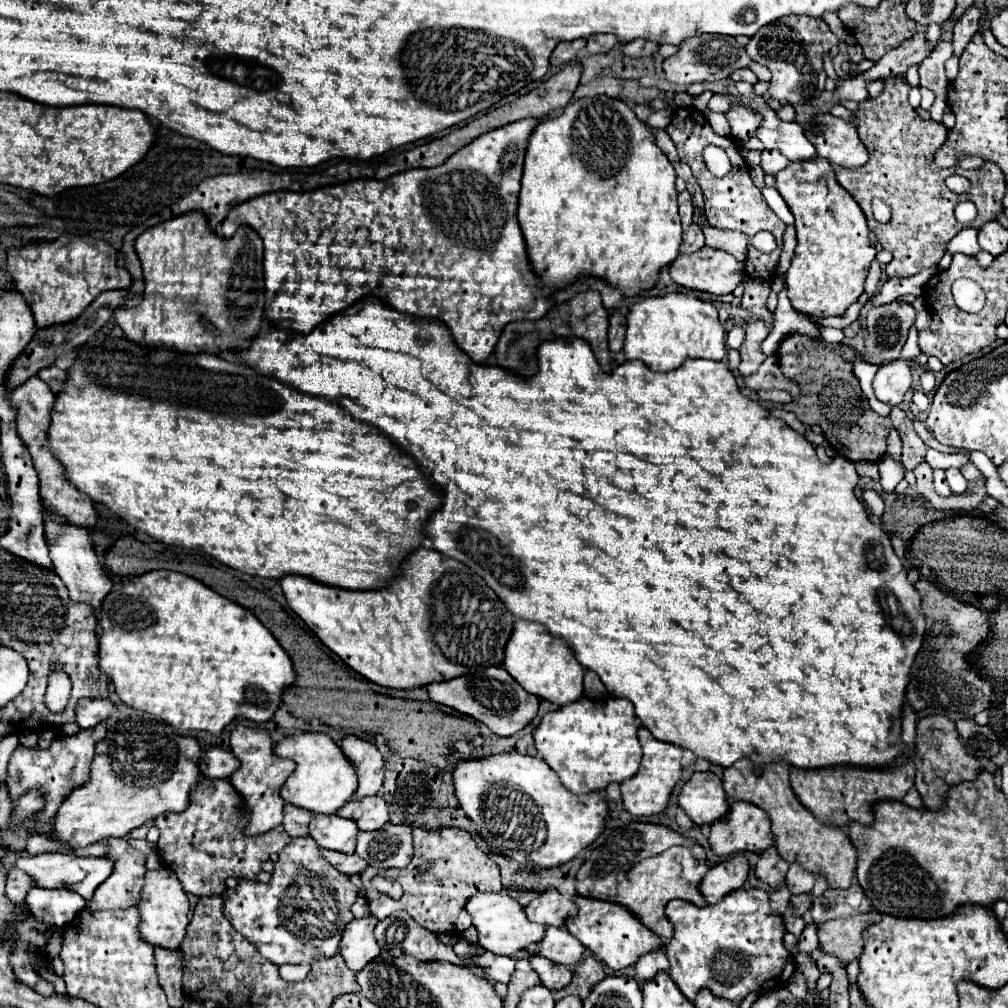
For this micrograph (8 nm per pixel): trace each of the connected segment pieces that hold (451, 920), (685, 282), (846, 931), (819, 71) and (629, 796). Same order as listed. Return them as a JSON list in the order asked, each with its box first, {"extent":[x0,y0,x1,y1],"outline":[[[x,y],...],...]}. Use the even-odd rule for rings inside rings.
[{"extent":[362,828,502,934],"outline":[[[414,828],[412,834],[414,834],[414,858],[406,868],[402,870],[366,868],[366,872],[362,874],[362,882],[366,886],[366,900],[370,906],[370,916],[384,920],[392,912],[408,910],[408,914],[422,928],[434,934],[460,934],[462,930],[472,926],[470,916],[464,910],[464,904],[468,902],[468,898],[478,892],[500,892],[502,890],[498,864],[492,858],[488,858],[488,854],[484,854],[476,846],[472,834],[462,828],[440,828],[440,830]],[[376,874],[398,880],[400,886],[404,888],[402,898],[394,900],[374,890],[370,880]]]},{"extent":[670,246,744,296],"outline":[[[704,246],[700,252],[692,256],[680,254],[670,266],[670,276],[678,286],[698,290],[698,292],[708,292],[714,296],[724,296],[724,294],[732,294],[734,288],[744,280],[744,262],[738,262],[728,252]]]},{"extent":[818,910,882,966],"outline":[[[874,910],[860,916],[824,922],[818,926],[818,948],[824,954],[840,958],[840,964],[848,966],[862,954],[862,932],[880,918],[882,916]]]},{"extent":[746,16,838,104],"outline":[[[784,16],[760,28],[746,44],[746,52],[754,62],[764,64],[772,72],[768,94],[772,98],[782,98],[790,104],[798,104],[822,94],[826,82],[822,56],[836,44],[838,40],[822,20],[816,20],[812,16]]]},{"extent":[620,728,682,816],"outline":[[[646,728],[638,730],[638,740],[640,740],[640,746],[644,750],[644,758],[642,758],[638,774],[620,784],[622,786],[622,800],[624,800],[624,808],[630,814],[634,814],[634,816],[654,816],[654,814],[664,812],[664,808],[668,806],[670,796],[674,792],[674,786],[682,778],[682,766],[680,766],[682,750],[674,744],[656,740]]]}]

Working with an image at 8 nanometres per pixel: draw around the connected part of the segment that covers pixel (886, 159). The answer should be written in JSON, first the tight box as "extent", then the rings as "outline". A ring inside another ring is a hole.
{"extent":[834,76,1006,278],"outline":[[[900,76],[884,78],[884,92],[876,98],[866,98],[854,112],[854,126],[860,140],[870,152],[868,162],[862,168],[834,166],[836,180],[846,188],[868,218],[868,228],[880,238],[882,248],[892,254],[892,262],[886,266],[886,274],[908,278],[940,262],[948,242],[964,228],[980,228],[988,220],[994,220],[1002,212],[1002,196],[1006,194],[1006,182],[1000,168],[988,160],[976,170],[962,170],[958,166],[938,168],[934,154],[946,142],[946,128],[934,120],[922,120],[918,112],[908,104],[910,86]],[[950,174],[960,174],[970,180],[970,190],[956,194],[946,188],[944,180]],[[872,198],[882,198],[892,208],[888,224],[880,224],[872,214]],[[970,200],[974,202],[978,216],[970,224],[960,224],[954,218],[956,204]]]}

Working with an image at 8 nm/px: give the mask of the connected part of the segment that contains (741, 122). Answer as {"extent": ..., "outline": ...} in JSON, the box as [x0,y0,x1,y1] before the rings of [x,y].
{"extent":[726,106,760,142],"outline":[[[734,106],[726,112],[726,118],[732,126],[732,136],[740,142],[756,136],[756,128],[760,128],[760,114],[748,106]]]}

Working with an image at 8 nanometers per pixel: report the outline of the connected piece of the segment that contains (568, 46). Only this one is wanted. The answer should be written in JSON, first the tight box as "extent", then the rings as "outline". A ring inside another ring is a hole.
{"extent":[550,38,586,66],"outline":[[[578,38],[578,40],[570,40],[570,42],[560,42],[554,52],[552,52],[552,58],[550,58],[550,64],[552,66],[564,66],[568,64],[570,60],[576,58],[576,54],[586,46],[586,40],[584,38]]]}

